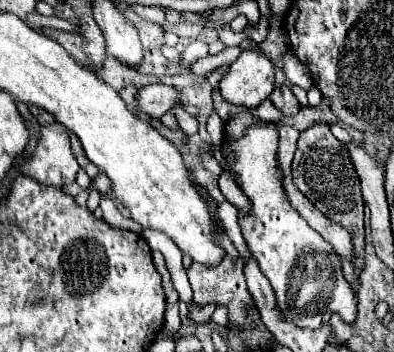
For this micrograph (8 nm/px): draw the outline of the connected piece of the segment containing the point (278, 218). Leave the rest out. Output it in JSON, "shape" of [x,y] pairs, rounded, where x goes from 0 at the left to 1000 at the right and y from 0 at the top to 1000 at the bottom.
{"shape":[[[660,341],[655,352],[640,352],[619,369],[619,381],[609,392],[574,398],[558,415],[543,415],[543,449],[558,460],[558,472],[569,483],[579,483],[599,523],[614,534],[614,545],[629,557],[635,568],[635,608],[609,614],[604,636],[614,648],[614,665],[629,688],[635,716],[645,722],[660,773],[680,790],[695,835],[701,835],[701,858],[716,881],[716,898],[731,915],[746,915],[761,932],[807,932],[817,920],[817,909],[832,903],[832,886],[863,886],[868,909],[878,920],[898,920],[904,898],[909,898],[909,847],[898,835],[898,824],[888,824],[893,813],[878,801],[873,778],[868,778],[868,744],[863,727],[853,722],[853,710],[838,699],[838,688],[827,688],[797,648],[787,648],[777,636],[777,625],[756,608],[756,597],[736,580],[721,523],[716,523],[716,483],[706,472],[706,364],[695,347],[675,347]]]}

